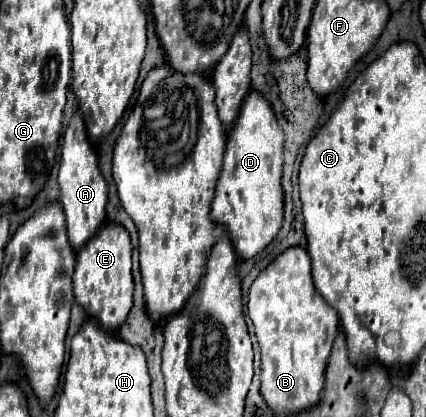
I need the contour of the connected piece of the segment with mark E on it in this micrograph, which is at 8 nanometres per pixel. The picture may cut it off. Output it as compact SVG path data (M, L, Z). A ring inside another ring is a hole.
M106 223L98 233L78 251L74 269L74 299L90 315L98 319L98 325L106 333L114 333L128 317L132 307L132 271L130 271L130 235L122 225Z

